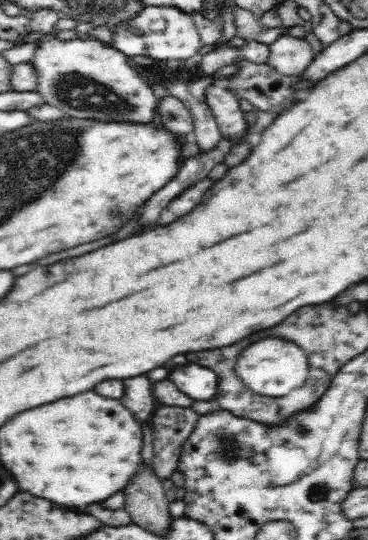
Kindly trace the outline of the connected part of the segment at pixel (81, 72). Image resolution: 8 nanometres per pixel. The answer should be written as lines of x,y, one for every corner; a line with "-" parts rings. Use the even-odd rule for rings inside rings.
50,39
45,41
30,61
37,69
39,86
36,92
41,94
45,103
60,108
67,116
78,119
93,119
99,122
119,122
120,124
149,124
155,116
157,100
153,88
143,80
143,76
135,66
129,63
129,56
115,47
103,45
97,39
61,41

